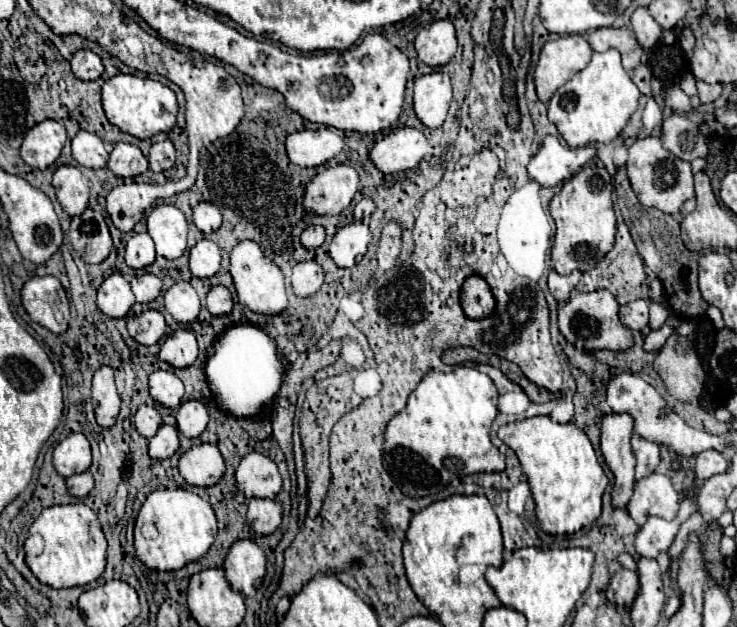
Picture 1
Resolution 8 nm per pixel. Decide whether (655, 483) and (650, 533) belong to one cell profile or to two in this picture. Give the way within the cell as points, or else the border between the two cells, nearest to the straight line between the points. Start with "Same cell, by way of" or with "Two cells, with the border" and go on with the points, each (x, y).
Two cells, with the border (640, 527), (643, 527), (645, 525), (645, 522), (650, 517), (661, 517), (665, 520), (674, 520), (680, 509), (680, 501), (682, 499), (682, 495)

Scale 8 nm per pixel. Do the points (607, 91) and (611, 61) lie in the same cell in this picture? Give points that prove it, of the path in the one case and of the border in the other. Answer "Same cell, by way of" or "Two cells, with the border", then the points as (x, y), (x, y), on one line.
Same cell, by way of (607, 76)

